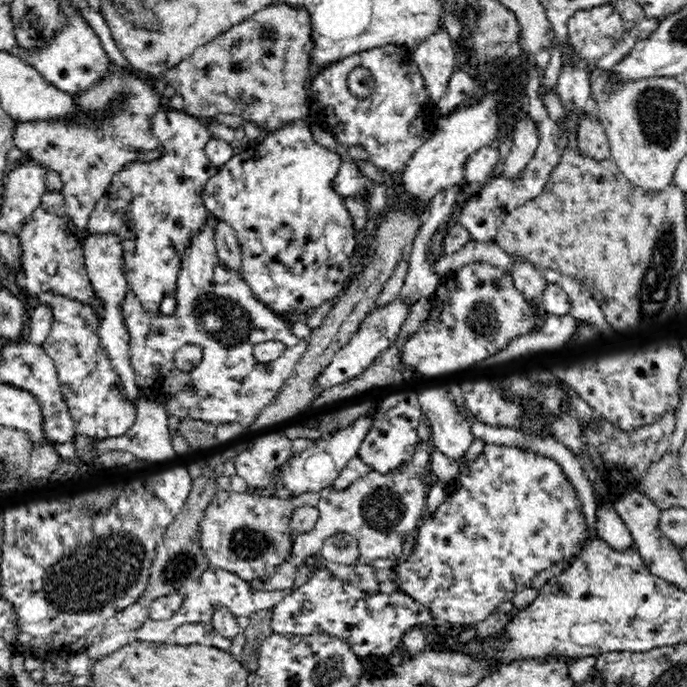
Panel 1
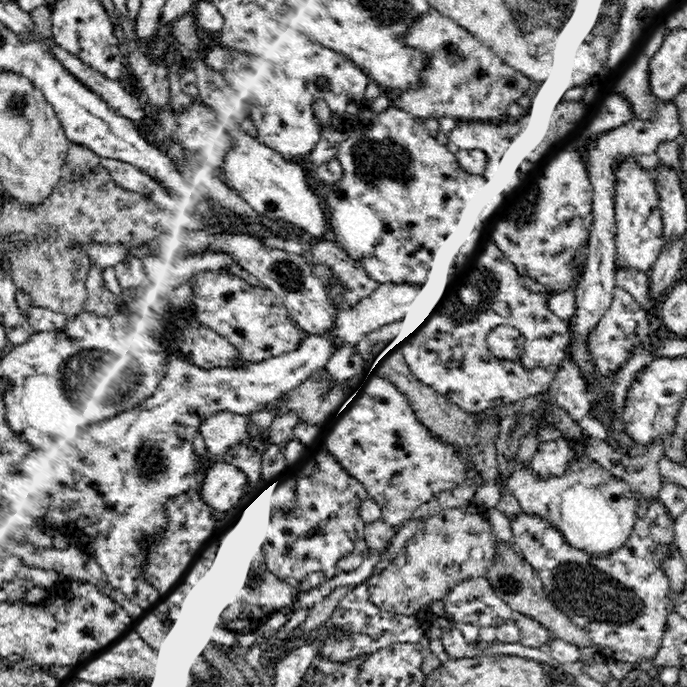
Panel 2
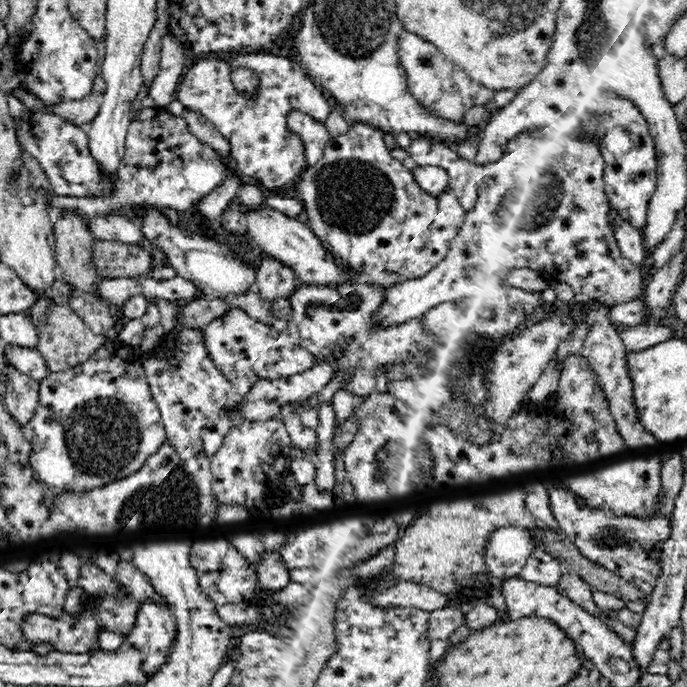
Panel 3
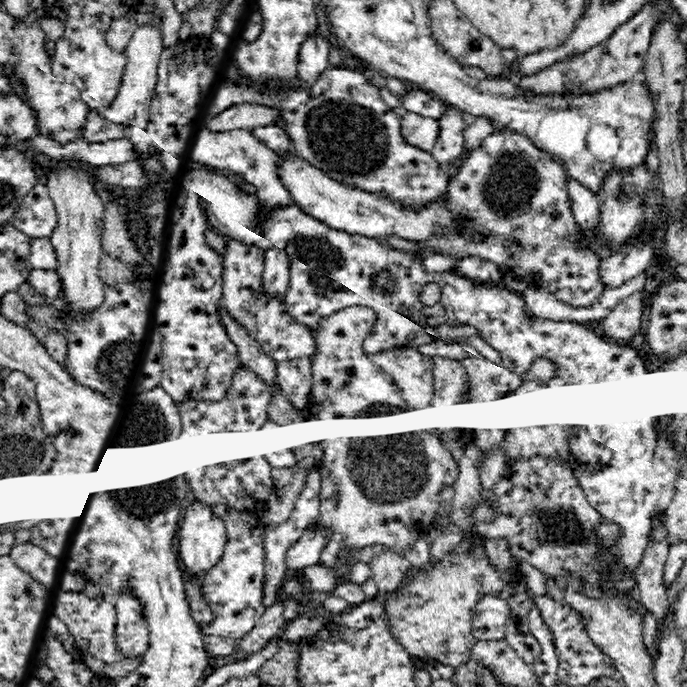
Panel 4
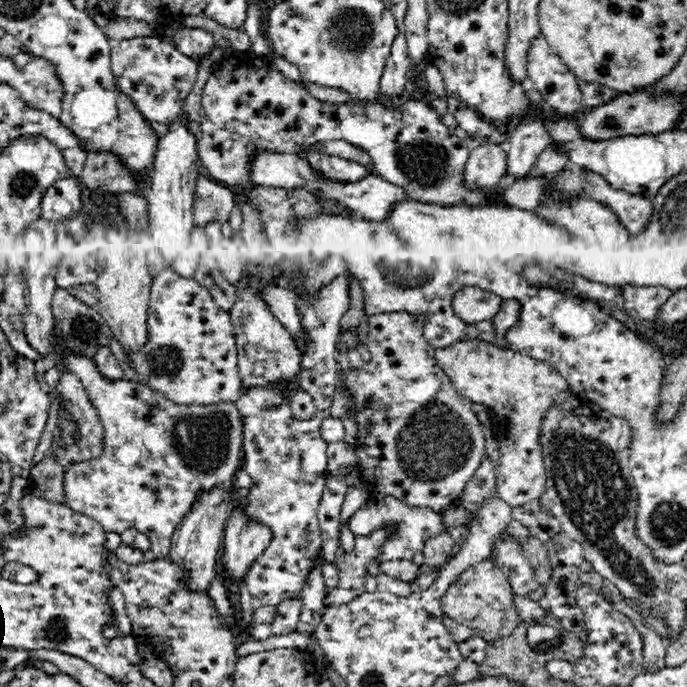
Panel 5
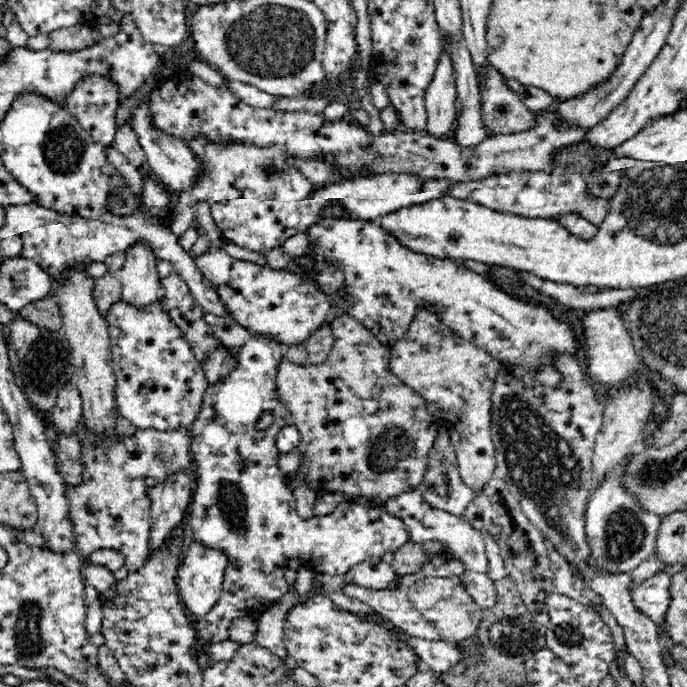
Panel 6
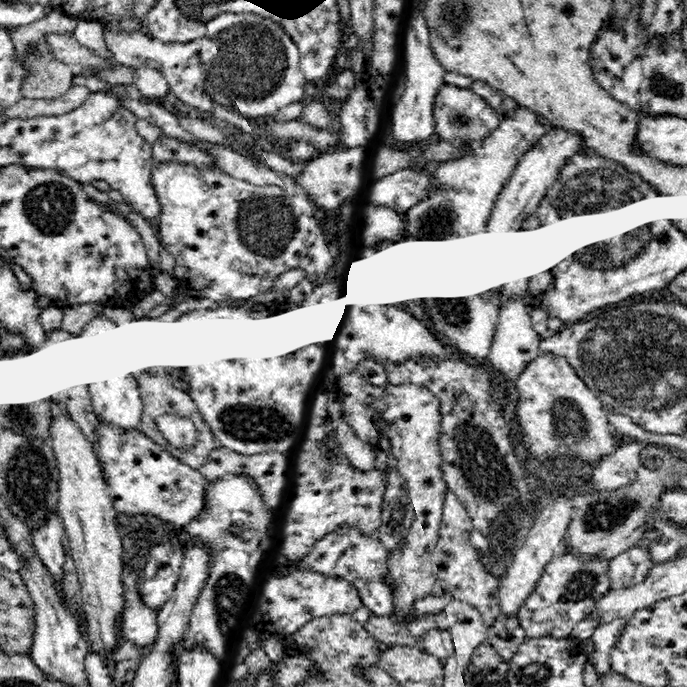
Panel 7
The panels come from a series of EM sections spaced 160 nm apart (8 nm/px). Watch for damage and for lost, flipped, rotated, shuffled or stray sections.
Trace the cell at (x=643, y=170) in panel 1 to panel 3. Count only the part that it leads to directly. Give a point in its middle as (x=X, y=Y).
(x=21, y=221)

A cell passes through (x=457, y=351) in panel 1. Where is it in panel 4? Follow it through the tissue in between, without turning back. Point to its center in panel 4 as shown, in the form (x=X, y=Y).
(x=263, y=315)

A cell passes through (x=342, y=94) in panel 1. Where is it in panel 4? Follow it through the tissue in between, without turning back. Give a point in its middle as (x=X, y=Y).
(x=290, y=19)

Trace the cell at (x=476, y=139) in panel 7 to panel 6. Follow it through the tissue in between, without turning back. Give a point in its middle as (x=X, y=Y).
(x=503, y=114)

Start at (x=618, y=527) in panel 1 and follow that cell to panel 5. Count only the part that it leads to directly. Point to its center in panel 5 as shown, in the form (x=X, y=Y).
(x=66, y=609)

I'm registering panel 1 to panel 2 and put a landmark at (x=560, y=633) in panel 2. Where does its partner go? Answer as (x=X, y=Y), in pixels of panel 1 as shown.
(x=129, y=618)

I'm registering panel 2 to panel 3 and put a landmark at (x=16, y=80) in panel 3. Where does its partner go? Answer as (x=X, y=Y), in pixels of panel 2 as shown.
(x=42, y=32)

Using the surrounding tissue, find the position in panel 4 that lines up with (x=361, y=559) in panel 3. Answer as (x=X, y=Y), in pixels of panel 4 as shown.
(x=340, y=615)

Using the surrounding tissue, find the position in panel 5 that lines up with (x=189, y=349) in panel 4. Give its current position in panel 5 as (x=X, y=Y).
(x=258, y=352)

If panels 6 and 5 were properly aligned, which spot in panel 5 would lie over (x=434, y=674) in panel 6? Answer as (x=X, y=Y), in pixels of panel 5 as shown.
(x=466, y=671)

